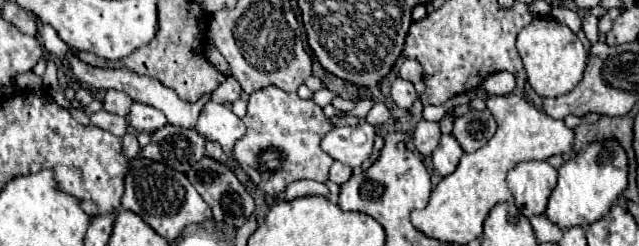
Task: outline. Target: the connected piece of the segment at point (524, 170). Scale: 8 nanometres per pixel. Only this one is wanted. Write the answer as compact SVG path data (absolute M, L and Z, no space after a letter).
M521 162L509 170L507 184L515 196L515 206L527 218L533 218L545 212L557 184L557 170L549 162Z

